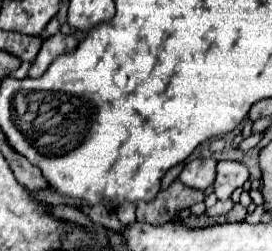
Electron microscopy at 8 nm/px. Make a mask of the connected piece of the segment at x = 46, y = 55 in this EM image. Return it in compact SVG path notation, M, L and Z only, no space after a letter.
M56 33L56 35L44 39L44 41L42 41L42 49L40 49L38 57L36 57L34 63L32 63L30 77L38 77L38 75L42 75L42 73L50 67L52 59L56 59L56 57L62 55L62 53L70 53L70 51L74 51L77 46L78 41L75 37L72 35L65 35L64 33Z

